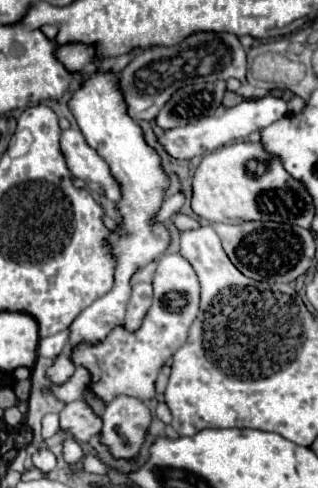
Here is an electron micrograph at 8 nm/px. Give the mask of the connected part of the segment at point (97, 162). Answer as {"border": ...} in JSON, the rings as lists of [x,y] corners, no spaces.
{"border":[[[79,129],[61,131],[61,151],[73,177],[83,179],[91,191],[103,189],[111,201],[119,201],[121,189],[111,177],[107,163],[85,143]]]}

